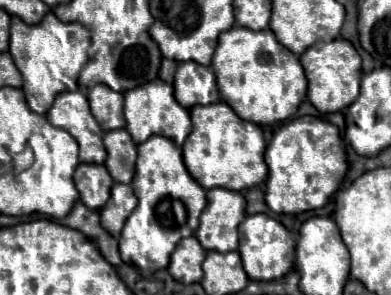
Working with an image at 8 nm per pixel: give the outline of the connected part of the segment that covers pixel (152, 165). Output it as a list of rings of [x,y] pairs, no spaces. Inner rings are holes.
[[[152,135],[146,143],[138,145],[132,189],[138,205],[124,223],[120,235],[120,257],[124,263],[134,265],[140,275],[150,277],[156,271],[168,267],[170,253],[188,229],[196,229],[198,217],[204,205],[208,205],[208,199],[206,191],[190,177],[180,147],[162,135]]]

